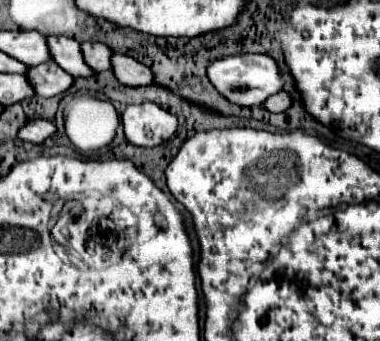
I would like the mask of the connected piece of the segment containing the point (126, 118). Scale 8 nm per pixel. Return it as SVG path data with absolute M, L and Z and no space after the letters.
M140 103L124 109L122 125L130 143L140 147L156 147L174 135L178 121L172 113L154 103Z

